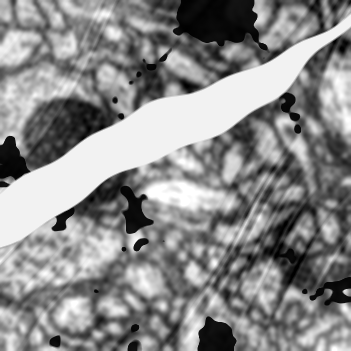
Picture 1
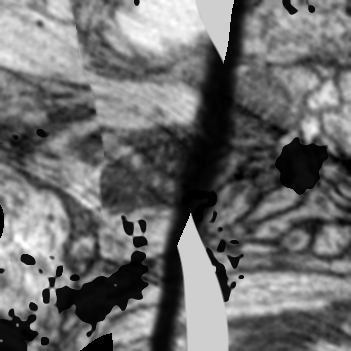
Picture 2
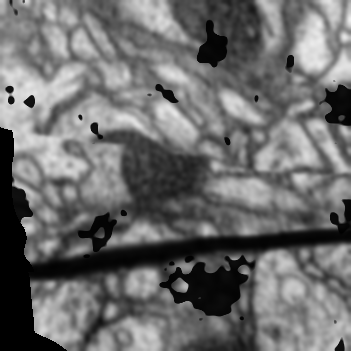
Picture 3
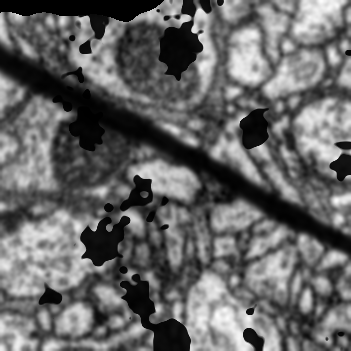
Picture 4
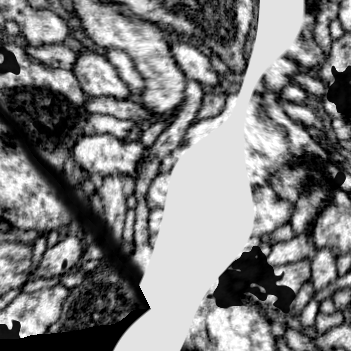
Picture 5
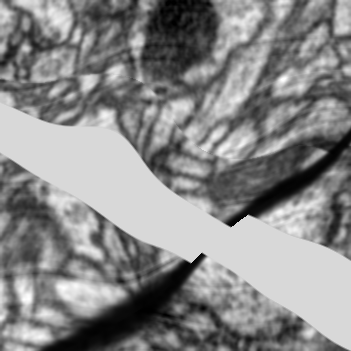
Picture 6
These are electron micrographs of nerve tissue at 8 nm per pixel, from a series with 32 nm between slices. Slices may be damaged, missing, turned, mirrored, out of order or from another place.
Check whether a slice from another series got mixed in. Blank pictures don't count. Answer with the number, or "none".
2

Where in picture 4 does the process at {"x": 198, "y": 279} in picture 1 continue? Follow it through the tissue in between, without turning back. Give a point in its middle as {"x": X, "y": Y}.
{"x": 223, "y": 267}

